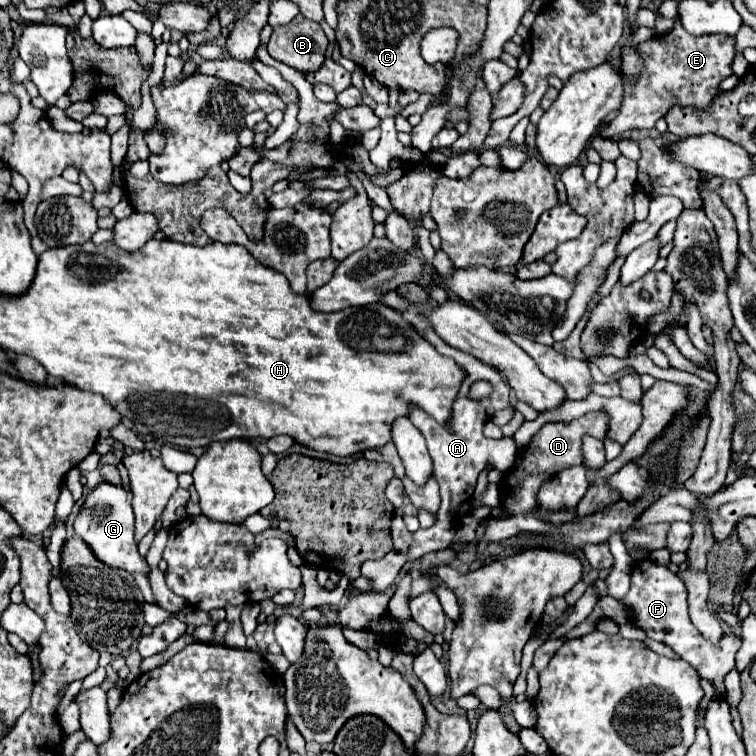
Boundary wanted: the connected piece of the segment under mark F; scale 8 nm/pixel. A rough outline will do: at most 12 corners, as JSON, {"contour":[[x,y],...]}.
{"contour":[[642,560],[622,604],[724,696],[740,634],[710,644],[688,618],[686,586]]}

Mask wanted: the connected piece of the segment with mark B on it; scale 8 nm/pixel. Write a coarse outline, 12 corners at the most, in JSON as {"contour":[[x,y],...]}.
{"contour":[[298,14],[274,28],[268,54],[310,74],[324,64],[328,38]]}

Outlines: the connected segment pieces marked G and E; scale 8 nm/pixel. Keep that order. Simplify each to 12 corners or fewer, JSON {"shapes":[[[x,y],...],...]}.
{"shapes":[[[98,484],[76,534],[112,568],[148,576],[134,542],[132,492]],[[674,30],[638,44],[602,138],[652,130],[676,104],[710,106],[734,36]]]}

